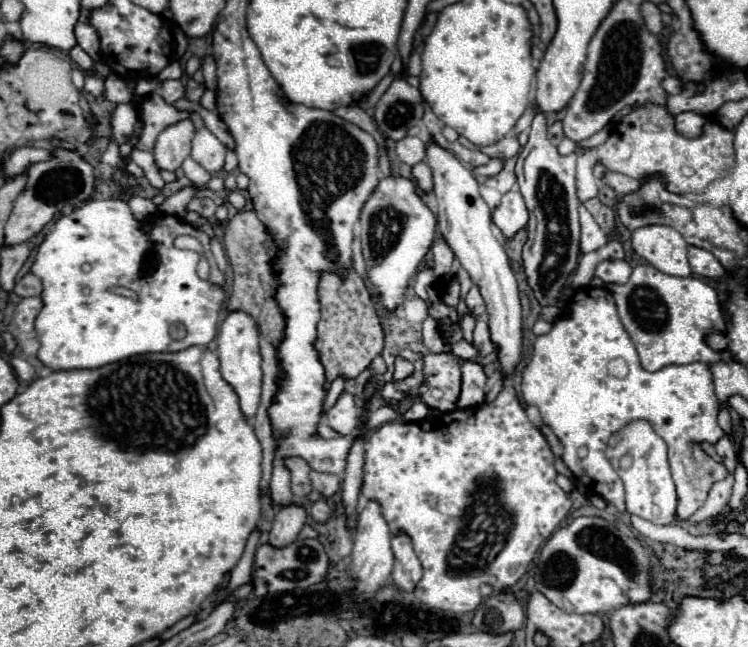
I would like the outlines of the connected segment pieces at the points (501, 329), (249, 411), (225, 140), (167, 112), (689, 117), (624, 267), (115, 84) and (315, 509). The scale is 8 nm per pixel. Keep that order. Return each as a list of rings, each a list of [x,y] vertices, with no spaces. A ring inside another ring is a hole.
[[[428,144],[428,164],[434,172],[434,194],[438,200],[438,222],[440,232],[454,256],[466,268],[474,284],[486,302],[490,338],[498,348],[498,362],[504,378],[510,378],[522,356],[522,308],[518,296],[518,284],[512,274],[508,256],[500,238],[492,230],[492,212],[478,192],[478,182],[474,174],[448,150]]]
[[[230,312],[220,326],[218,334],[218,358],[220,372],[228,384],[234,386],[240,396],[240,408],[246,418],[252,418],[260,404],[262,390],[262,368],[260,368],[260,350],[258,350],[258,328],[250,314],[246,312]]]
[[[194,104],[192,110],[196,110],[196,112],[202,116],[206,128],[208,128],[208,130],[210,130],[210,132],[212,132],[224,146],[234,148],[234,140],[232,140],[232,136],[230,136],[230,132],[228,132],[226,124],[220,120],[220,116],[218,116],[216,112],[208,112],[208,110],[204,110],[200,104]]]
[[[158,92],[146,94],[136,102],[138,118],[142,122],[142,132],[138,136],[136,148],[152,150],[158,134],[168,128],[170,124],[176,124],[182,118],[188,118],[186,112],[178,112],[172,104],[166,104],[164,98]]]
[[[680,112],[680,114],[674,116],[676,132],[680,132],[682,136],[688,136],[688,138],[700,136],[706,122],[710,122],[710,118],[696,114],[696,112]]]
[[[606,260],[596,266],[596,276],[604,280],[604,284],[624,284],[630,278],[630,264],[624,260]]]
[[[110,72],[110,76],[106,76],[106,80],[104,80],[104,96],[114,104],[130,102],[132,100],[132,90],[128,88],[128,84],[122,76]]]
[[[326,500],[314,502],[312,508],[310,508],[310,516],[312,516],[314,522],[322,522],[322,524],[324,524],[324,522],[328,520],[328,516],[330,516],[330,508],[328,508]]]

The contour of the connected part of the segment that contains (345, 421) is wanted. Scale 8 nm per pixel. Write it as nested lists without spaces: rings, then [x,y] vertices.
[[[342,392],[340,398],[336,400],[336,404],[324,414],[324,418],[342,436],[352,434],[358,424],[358,408],[356,408],[354,396],[348,392]]]

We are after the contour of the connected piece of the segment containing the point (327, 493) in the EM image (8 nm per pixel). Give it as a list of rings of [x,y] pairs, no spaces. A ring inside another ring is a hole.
[[[312,470],[310,480],[312,480],[314,490],[320,492],[322,498],[334,496],[338,492],[338,488],[340,488],[340,476],[336,476],[336,474],[324,474],[324,472]]]

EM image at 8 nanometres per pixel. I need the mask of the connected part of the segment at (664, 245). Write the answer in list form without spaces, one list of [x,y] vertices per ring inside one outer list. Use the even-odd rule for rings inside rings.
[[[650,224],[646,228],[638,228],[632,234],[632,248],[638,256],[648,260],[658,270],[672,276],[690,276],[688,264],[688,244],[684,238],[670,226]]]

